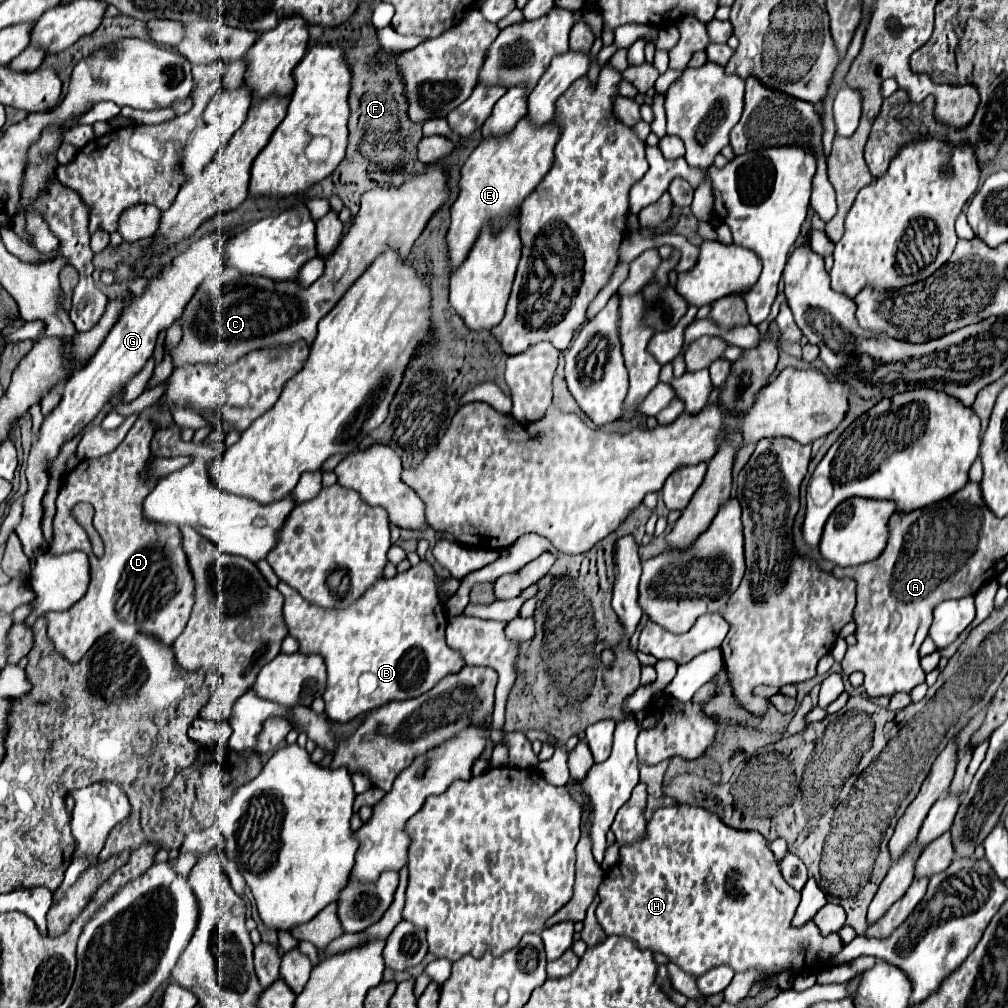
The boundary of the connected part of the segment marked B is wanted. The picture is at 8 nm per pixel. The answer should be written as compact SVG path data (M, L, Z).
M419 562L417 566L409 568L403 574L397 574L391 580L381 578L373 588L369 588L369 592L365 592L365 596L361 596L361 600L357 600L357 604L353 604L353 608L347 608L345 612L325 612L315 604L303 600L303 596L299 596L299 592L285 582L279 582L277 590L285 598L283 606L285 624L289 626L289 634L299 640L301 652L321 654L325 658L327 692L323 700L325 700L325 712L335 722L345 724L361 716L363 712L379 708L387 702L421 696L429 692L441 678L457 674L465 666L461 652L451 650L445 644L447 616L437 596L435 570L427 562Z

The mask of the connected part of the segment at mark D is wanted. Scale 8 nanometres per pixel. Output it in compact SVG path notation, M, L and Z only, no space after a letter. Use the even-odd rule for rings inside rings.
M139 416L119 448L107 456L81 460L79 466L67 476L57 496L57 516L53 520L55 540L49 548L53 554L83 550L91 560L91 584L87 594L65 612L49 612L47 628L57 652L69 662L79 662L93 642L109 632L109 618L121 612L123 602L133 600L135 618L139 618L139 630L143 634L157 636L165 644L173 644L183 632L193 602L195 582L187 556L181 546L181 532L175 524L157 524L143 516L143 500L157 484L157 478L147 478L147 466L153 462L149 442L155 434L155 426L149 418ZM87 502L95 508L93 526L105 542L105 556L93 556L91 542L83 526L71 516L75 504Z

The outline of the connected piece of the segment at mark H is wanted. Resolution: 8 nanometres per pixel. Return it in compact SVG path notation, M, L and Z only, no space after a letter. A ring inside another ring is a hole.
M673 804L673 806L667 806L667 808L659 808L653 818L647 822L647 830L645 830L645 836L639 838L637 842L633 844L625 844L621 846L619 850L619 860L617 864L605 874L601 886L599 886L599 906L597 906L597 922L601 924L601 928L605 930L607 936L625 936L625 938L631 938L635 940L641 948L649 948L653 952L661 952L665 954L671 962L675 962L681 970L693 974L693 976L701 976L705 974L707 970L715 968L715 966L731 966L735 972L745 972L745 970L759 970L761 974L765 974L767 978L773 978L781 972L791 972L793 976L805 976L805 974L811 974L811 972L819 972L821 970L821 962L819 962L819 952L827 950L827 954L837 954L843 944L839 940L839 936L827 936L823 938L819 932L817 932L817 926L813 922L805 924L805 928L791 928L791 918L797 910L797 904L799 904L799 898L801 894L791 888L789 884L785 884L779 868L777 868L777 862L775 862L775 856L773 852L769 850L769 844L765 838L761 838L759 832L743 832L743 830L735 830L735 828L729 828L725 826L715 814L711 814L709 810L705 808L699 808L699 806L691 806L691 804Z

